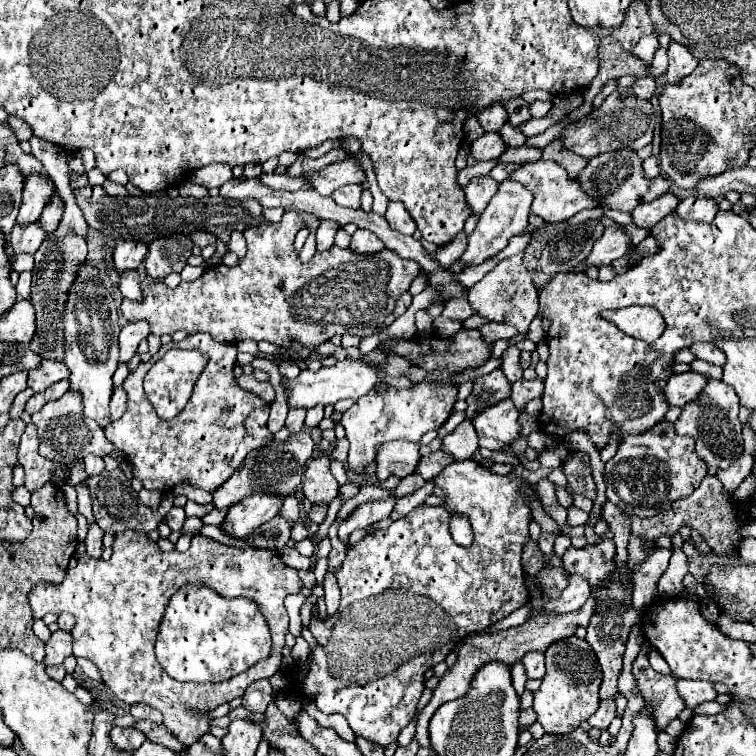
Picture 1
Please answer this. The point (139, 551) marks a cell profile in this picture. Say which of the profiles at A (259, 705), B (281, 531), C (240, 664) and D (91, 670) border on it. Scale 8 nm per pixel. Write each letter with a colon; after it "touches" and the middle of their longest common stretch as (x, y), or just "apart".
A: touches (251, 683)
B: touches (265, 548)
C: touches (224, 597)
D: touches (91, 662)

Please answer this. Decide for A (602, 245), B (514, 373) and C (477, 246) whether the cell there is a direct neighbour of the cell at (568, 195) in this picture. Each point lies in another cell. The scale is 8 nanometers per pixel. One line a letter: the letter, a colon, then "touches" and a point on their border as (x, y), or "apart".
A: apart
B: apart
C: touches (527, 190)

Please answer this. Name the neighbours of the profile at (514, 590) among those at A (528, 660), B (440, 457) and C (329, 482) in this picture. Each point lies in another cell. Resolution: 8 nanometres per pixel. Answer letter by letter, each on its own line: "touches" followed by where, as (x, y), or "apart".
A: apart
B: touches (444, 468)
C: apart

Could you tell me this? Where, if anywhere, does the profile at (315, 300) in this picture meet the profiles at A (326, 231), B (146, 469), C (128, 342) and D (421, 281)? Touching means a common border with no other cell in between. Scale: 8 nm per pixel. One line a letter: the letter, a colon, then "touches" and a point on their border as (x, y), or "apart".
A: touches (327, 249)
B: touches (213, 337)
C: touches (140, 320)
D: touches (413, 279)

